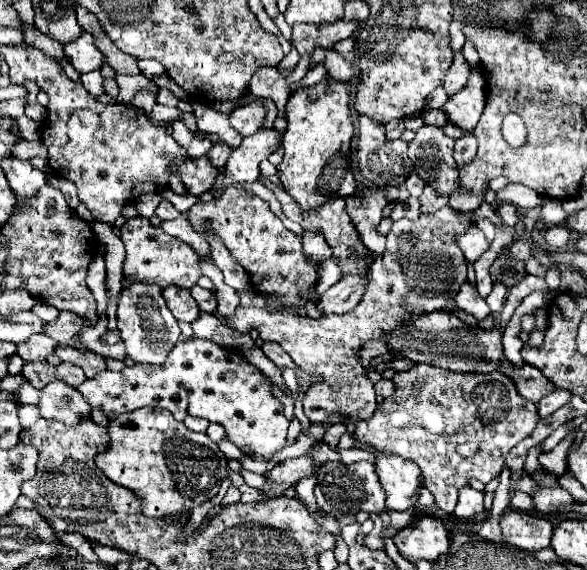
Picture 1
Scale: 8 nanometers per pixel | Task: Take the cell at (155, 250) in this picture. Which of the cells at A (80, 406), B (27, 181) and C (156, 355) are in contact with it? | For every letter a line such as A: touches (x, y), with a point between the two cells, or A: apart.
A: apart
B: apart
C: touches (146, 282)

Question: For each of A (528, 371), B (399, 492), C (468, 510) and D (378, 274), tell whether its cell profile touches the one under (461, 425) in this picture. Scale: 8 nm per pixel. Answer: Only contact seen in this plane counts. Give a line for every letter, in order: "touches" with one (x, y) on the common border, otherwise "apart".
A: touches (518, 391)
B: touches (411, 461)
C: touches (458, 497)
D: touches (370, 417)

